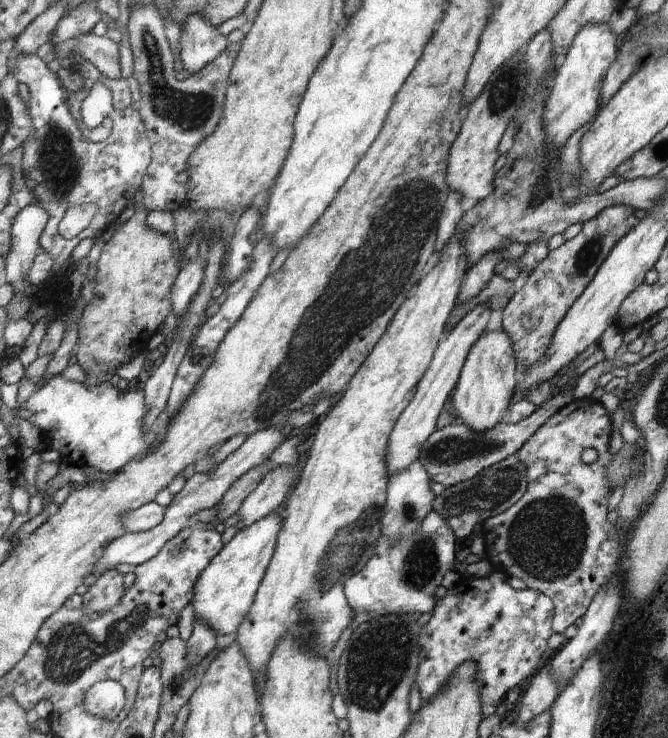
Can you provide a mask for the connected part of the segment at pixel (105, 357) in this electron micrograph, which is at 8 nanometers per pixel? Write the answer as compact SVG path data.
M135 200L132 203L134 203L134 215L118 228L102 248L96 266L94 298L84 308L78 324L80 344L74 354L77 356L77 363L88 374L88 380L85 382L88 386L98 386L102 382L107 382L122 362L126 362L134 354L148 350L148 341L158 333L160 324L173 310L170 290L181 267L180 260L175 260L172 252L173 238L160 234L158 230L152 230L146 222L146 210L142 210Z

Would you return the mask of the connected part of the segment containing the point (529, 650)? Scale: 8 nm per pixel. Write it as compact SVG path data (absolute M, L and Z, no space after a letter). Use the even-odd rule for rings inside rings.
M492 569L488 576L482 578L480 583L470 586L458 586L448 588L443 598L436 600L432 611L432 618L428 619L425 626L421 627L418 634L418 646L420 646L417 679L415 686L420 690L421 700L428 702L450 680L456 666L462 662L476 662L478 674L476 674L476 686L480 690L480 704L482 704L482 716L486 718L500 712L506 692L514 686L522 687L538 669L538 662L544 652L550 651L546 645L548 638L554 633L551 627L554 618L554 605L552 600L544 594L530 588L514 590L506 582L506 574L500 570Z

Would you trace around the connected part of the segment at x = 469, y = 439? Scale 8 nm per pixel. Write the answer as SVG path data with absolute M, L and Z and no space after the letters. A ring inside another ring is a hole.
M565 388L552 395L547 402L542 403L536 410L517 423L498 423L488 432L472 432L463 423L450 425L432 432L424 442L420 459L424 470L428 472L431 482L440 482L445 487L470 480L478 476L482 470L506 460L508 456L518 452L521 446L538 430L546 420L550 420L558 410L567 407L574 400L573 388Z

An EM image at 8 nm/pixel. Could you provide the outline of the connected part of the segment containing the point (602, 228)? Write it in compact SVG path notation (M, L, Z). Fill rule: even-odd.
M608 206L600 214L582 223L582 230L567 240L532 270L520 291L503 309L502 326L513 346L518 364L532 366L544 356L560 320L586 290L612 249L638 224L632 206Z

